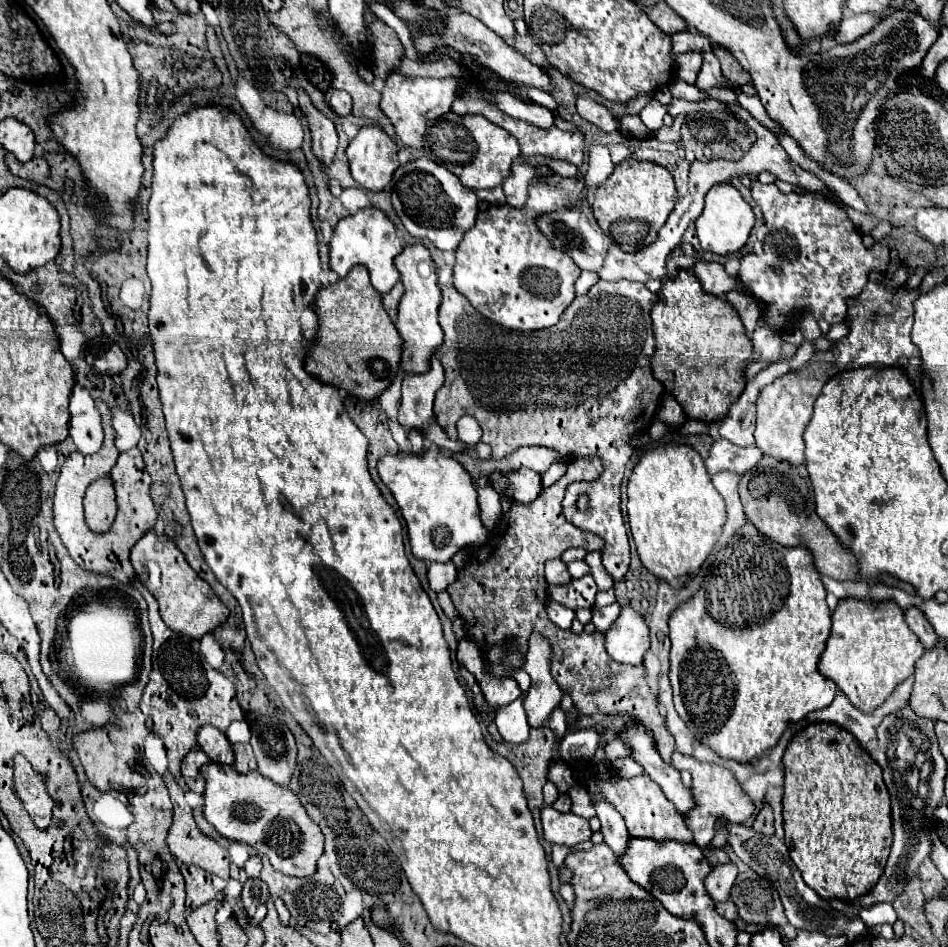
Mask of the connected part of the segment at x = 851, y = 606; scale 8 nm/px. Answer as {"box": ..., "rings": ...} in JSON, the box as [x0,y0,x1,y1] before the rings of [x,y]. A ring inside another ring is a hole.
{"box":[819,599,925,713],"rings":[[[841,599],[831,619],[831,637],[819,661],[819,673],[829,677],[849,697],[851,705],[857,705],[863,713],[871,713],[889,699],[901,681],[913,675],[913,665],[925,649],[893,601],[867,603],[863,599]]]}

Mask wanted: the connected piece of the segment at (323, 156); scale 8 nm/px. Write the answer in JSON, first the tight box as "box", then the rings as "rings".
{"box":[299,93,337,167],"rings":[[[299,93],[299,107],[309,123],[309,131],[311,131],[311,149],[313,155],[317,157],[317,161],[323,167],[329,167],[333,163],[333,155],[337,149],[337,133],[335,133],[335,125],[331,119],[327,119],[321,111],[317,111],[309,97],[305,93]]]}

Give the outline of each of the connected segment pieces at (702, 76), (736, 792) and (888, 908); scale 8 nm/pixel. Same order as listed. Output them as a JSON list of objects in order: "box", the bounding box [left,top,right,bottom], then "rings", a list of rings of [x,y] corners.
[{"box":[695,53,737,91],"rings":[[[705,53],[705,55],[703,55],[703,67],[701,67],[701,71],[699,71],[699,75],[697,75],[697,81],[695,81],[697,89],[709,91],[709,89],[719,87],[719,89],[737,91],[737,89],[729,87],[725,81],[727,81],[727,79],[723,77],[723,73],[721,73],[721,69],[719,69],[717,57],[715,57],[713,53]]]},{"box":[671,753,755,849],"rings":[[[673,753],[671,757],[671,763],[677,771],[689,771],[691,777],[693,777],[693,785],[691,785],[691,791],[693,791],[693,799],[695,799],[695,807],[689,809],[689,813],[685,813],[685,823],[689,825],[689,829],[693,831],[693,841],[705,849],[707,843],[713,839],[715,835],[715,819],[717,817],[725,817],[729,819],[731,823],[743,823],[745,819],[749,819],[755,811],[753,803],[749,801],[749,797],[743,793],[741,785],[737,783],[737,779],[723,767],[715,765],[715,763],[701,763],[697,761],[695,757],[691,755],[681,755],[681,753]]]},{"box":[859,903,897,929],"rings":[[[879,903],[877,907],[873,905],[871,909],[861,909],[859,917],[865,921],[867,929],[873,929],[875,925],[883,925],[883,923],[893,925],[897,921],[897,913],[895,913],[891,903],[889,905],[887,903]]]}]

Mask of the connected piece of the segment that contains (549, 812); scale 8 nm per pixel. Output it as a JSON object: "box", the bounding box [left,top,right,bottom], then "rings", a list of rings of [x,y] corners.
{"box":[541,807,593,851],"rings":[[[543,807],[541,821],[543,821],[543,837],[549,843],[574,845],[575,851],[585,851],[593,847],[593,843],[589,840],[593,831],[587,819],[575,813],[559,813],[553,807]]]}

